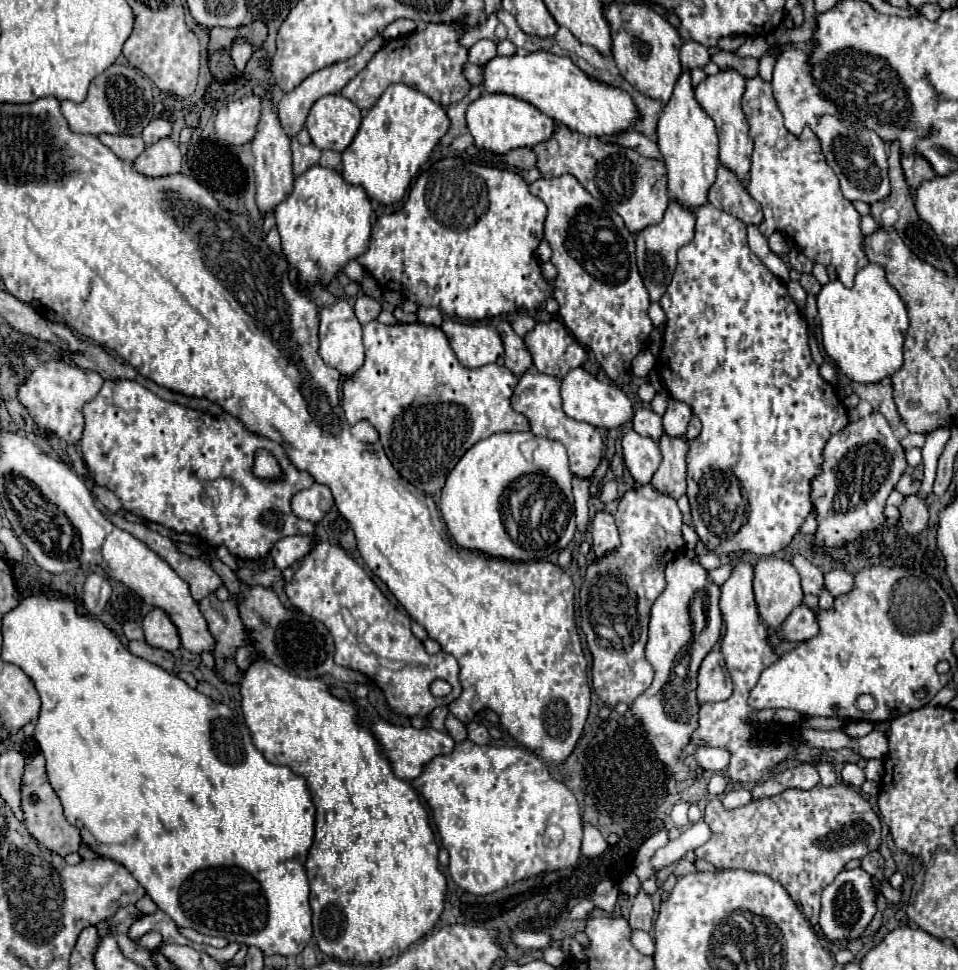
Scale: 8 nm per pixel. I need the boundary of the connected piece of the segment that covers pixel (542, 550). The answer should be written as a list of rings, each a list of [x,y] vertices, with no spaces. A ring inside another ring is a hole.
[[[496,432],[480,442],[476,442],[462,458],[460,462],[454,466],[454,470],[448,474],[448,480],[442,488],[442,498],[440,498],[440,512],[442,512],[442,518],[448,526],[448,532],[450,536],[454,538],[454,542],[466,550],[478,550],[478,552],[484,552],[488,556],[494,556],[494,558],[506,558],[506,560],[518,560],[518,562],[530,562],[530,560],[540,560],[540,558],[546,558],[548,554],[552,552],[558,552],[558,550],[564,550],[570,540],[574,538],[574,532],[576,532],[576,522],[574,522],[574,496],[572,496],[572,472],[568,468],[568,456],[566,456],[566,448],[560,444],[560,442],[554,442],[554,440],[548,440],[548,438],[540,438],[540,436],[534,436],[532,432]],[[542,492],[542,496],[546,498],[546,508],[542,512],[542,526],[546,528],[546,536],[536,536],[526,522],[524,522],[524,516],[522,516],[522,508],[524,508],[524,502],[528,496],[534,496]]]

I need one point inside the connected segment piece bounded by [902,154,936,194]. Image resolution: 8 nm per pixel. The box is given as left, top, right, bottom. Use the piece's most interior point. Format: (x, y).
(916, 169)

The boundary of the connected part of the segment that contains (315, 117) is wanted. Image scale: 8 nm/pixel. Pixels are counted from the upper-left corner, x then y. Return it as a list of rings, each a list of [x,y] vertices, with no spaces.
[[[328,94],[312,106],[306,120],[306,130],[320,150],[344,152],[356,136],[360,120],[360,108],[354,102],[340,94]]]

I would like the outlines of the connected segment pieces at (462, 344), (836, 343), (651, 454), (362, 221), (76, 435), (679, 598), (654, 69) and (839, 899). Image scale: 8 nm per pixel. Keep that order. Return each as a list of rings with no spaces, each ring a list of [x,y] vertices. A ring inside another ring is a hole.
[[[446,318],[440,326],[450,340],[450,346],[466,368],[486,366],[504,354],[502,340],[492,326],[486,324],[462,324]]]
[[[868,264],[868,268],[860,270],[852,288],[846,288],[840,280],[830,280],[822,286],[818,294],[818,316],[822,346],[850,380],[876,384],[900,370],[908,314],[898,292],[884,280],[884,270],[878,264]]]
[[[634,430],[622,438],[624,462],[638,484],[648,484],[660,464],[660,450],[652,438],[644,438]]]
[[[312,166],[294,180],[294,190],[276,212],[276,226],[282,238],[282,252],[292,268],[298,270],[298,280],[312,288],[314,284],[328,284],[342,268],[366,252],[370,240],[372,204],[364,188],[344,182],[342,174]]]
[[[48,360],[36,366],[24,382],[18,386],[18,400],[34,418],[38,430],[44,436],[54,436],[64,440],[66,444],[76,444],[84,432],[84,416],[82,406],[90,402],[100,390],[104,378],[98,372],[84,370],[76,364],[68,364],[64,360]]]
[[[678,554],[668,564],[666,582],[666,590],[652,604],[646,644],[646,660],[654,666],[654,682],[634,700],[632,714],[646,728],[648,740],[664,766],[676,780],[684,780],[688,768],[682,762],[682,748],[690,742],[688,736],[696,728],[696,712],[700,708],[696,700],[698,668],[722,634],[722,616],[718,610],[720,588],[710,582],[708,570],[704,570],[698,558],[688,554]]]
[[[612,4],[606,6],[606,18],[612,26],[612,56],[620,68],[626,82],[630,82],[640,94],[650,96],[660,102],[668,102],[682,74],[680,66],[680,46],[682,38],[674,26],[670,26],[652,8],[642,4]],[[680,42],[680,44],[678,44]]]
[[[862,868],[842,870],[830,886],[824,888],[822,894],[822,910],[820,910],[820,928],[824,930],[828,940],[848,940],[858,938],[872,916],[876,914],[876,894],[870,882],[870,874]]]

